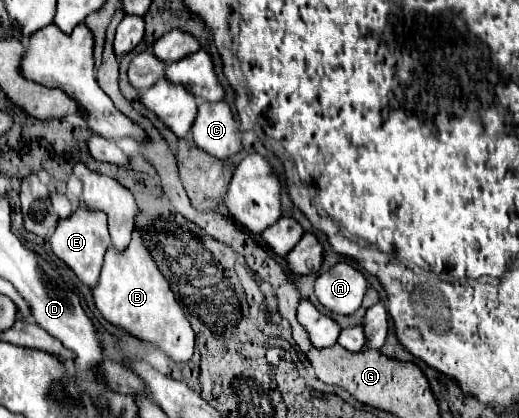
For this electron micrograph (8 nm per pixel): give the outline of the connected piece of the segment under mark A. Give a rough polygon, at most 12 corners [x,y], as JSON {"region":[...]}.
{"region":[[345,260],[319,274],[317,300],[337,314],[361,306],[369,282]]}

